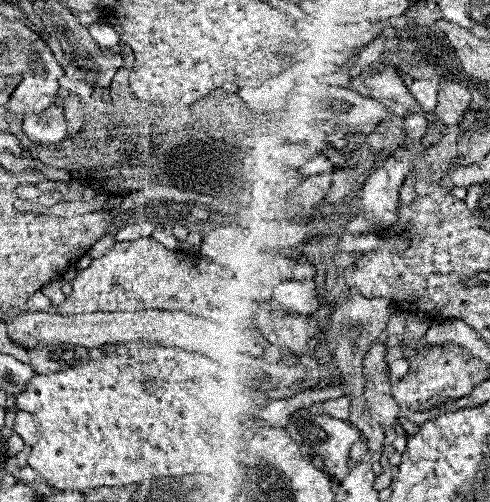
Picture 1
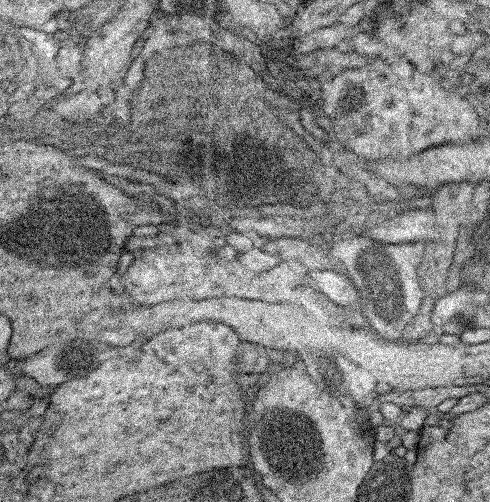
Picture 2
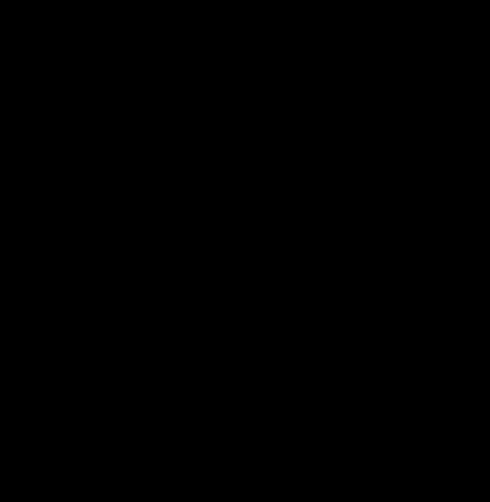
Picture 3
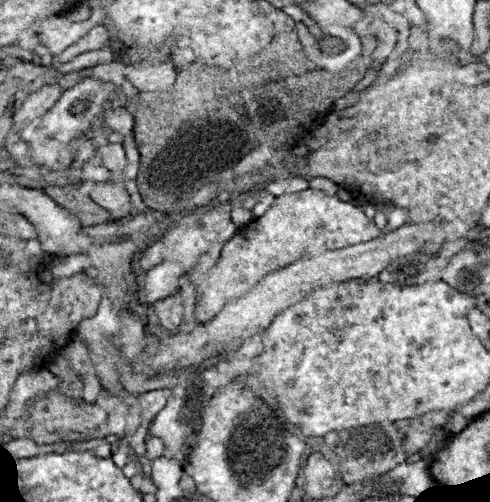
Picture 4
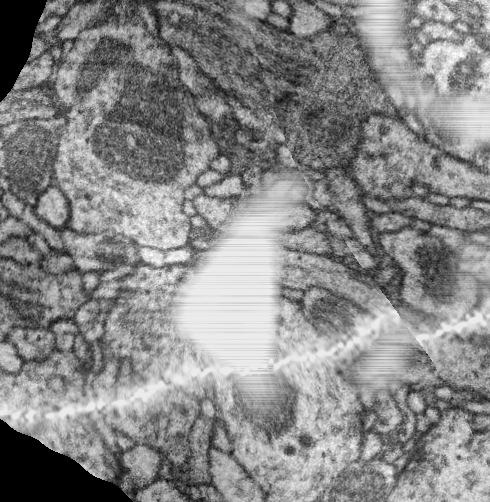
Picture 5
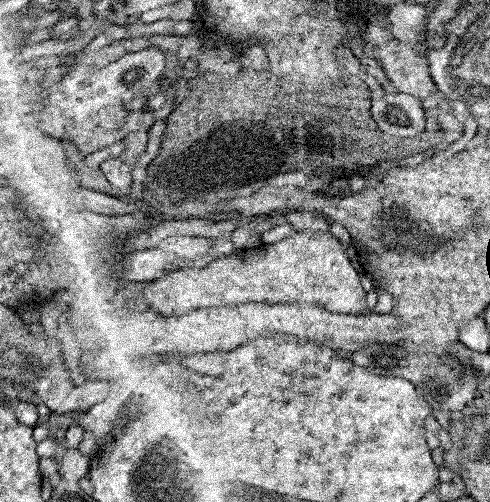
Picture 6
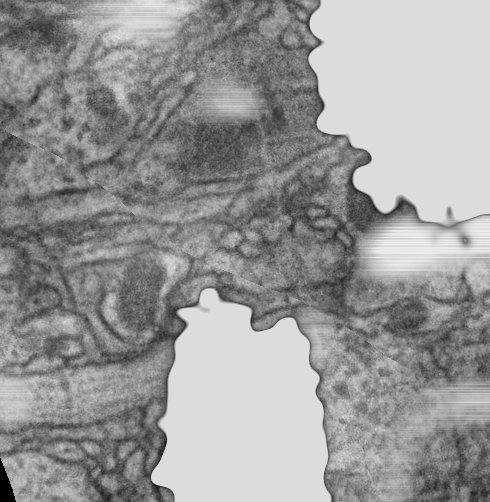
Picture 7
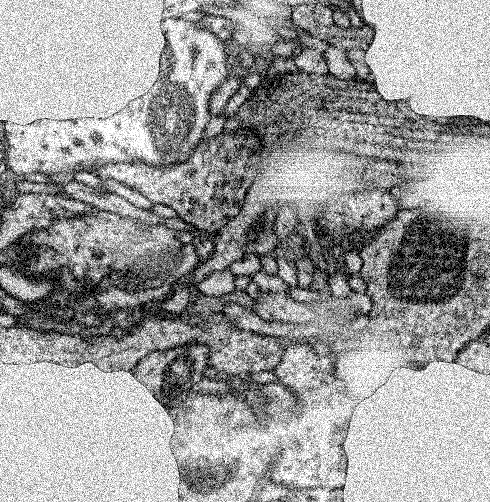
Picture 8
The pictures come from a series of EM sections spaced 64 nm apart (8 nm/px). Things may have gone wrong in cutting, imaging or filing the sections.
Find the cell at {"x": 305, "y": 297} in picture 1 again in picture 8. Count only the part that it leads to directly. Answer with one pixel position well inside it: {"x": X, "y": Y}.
{"x": 221, "y": 282}

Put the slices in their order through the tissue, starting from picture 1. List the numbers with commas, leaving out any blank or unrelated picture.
1, 4, 6, 2, 7, 5, 8

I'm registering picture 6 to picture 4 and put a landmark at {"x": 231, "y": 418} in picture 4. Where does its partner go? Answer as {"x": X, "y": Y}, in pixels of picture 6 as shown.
{"x": 153, "y": 442}

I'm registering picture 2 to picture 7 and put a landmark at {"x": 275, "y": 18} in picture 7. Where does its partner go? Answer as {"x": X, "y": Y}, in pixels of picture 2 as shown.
{"x": 167, "y": 38}

